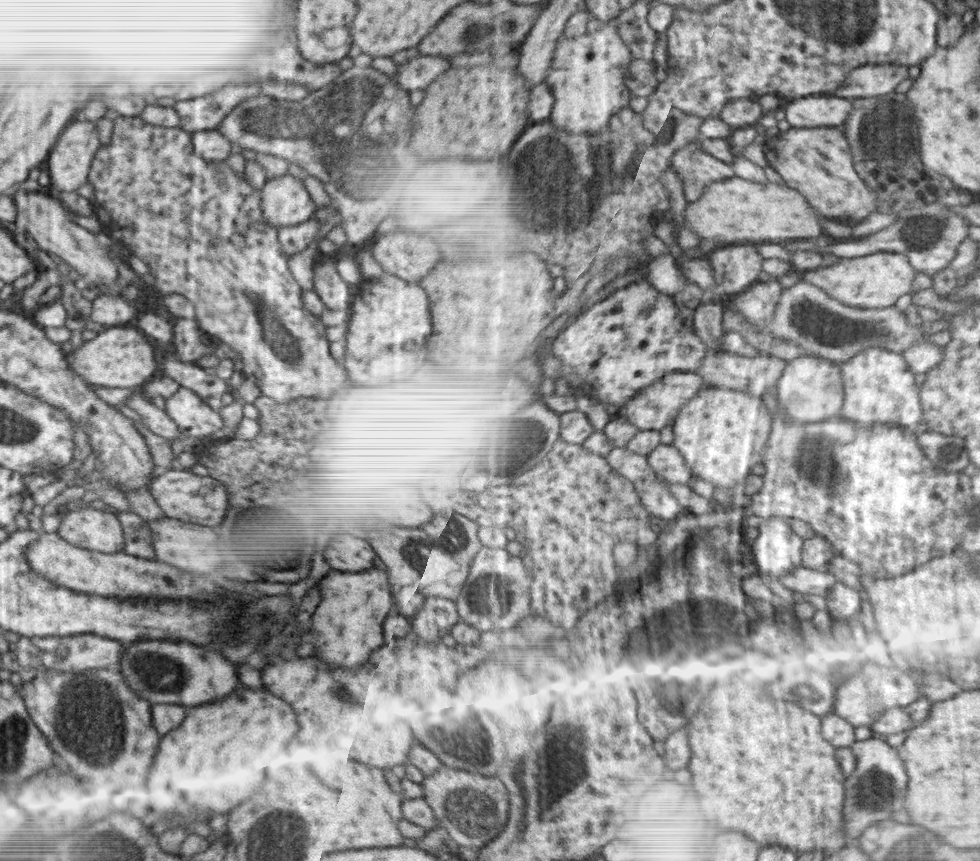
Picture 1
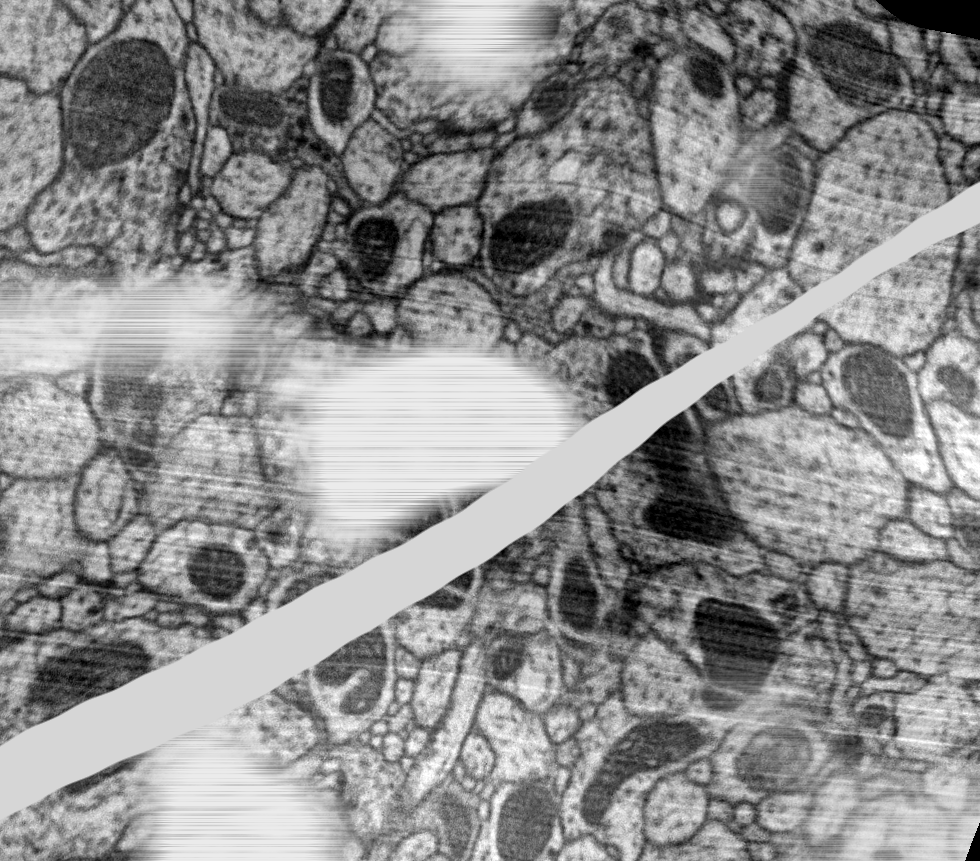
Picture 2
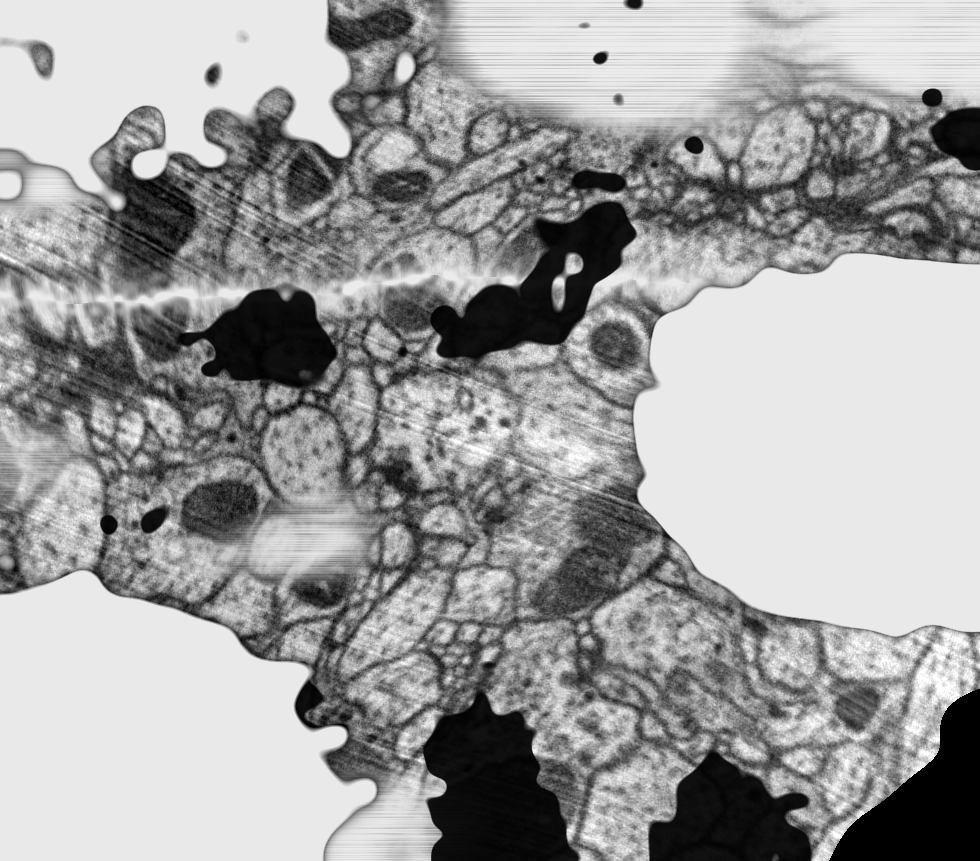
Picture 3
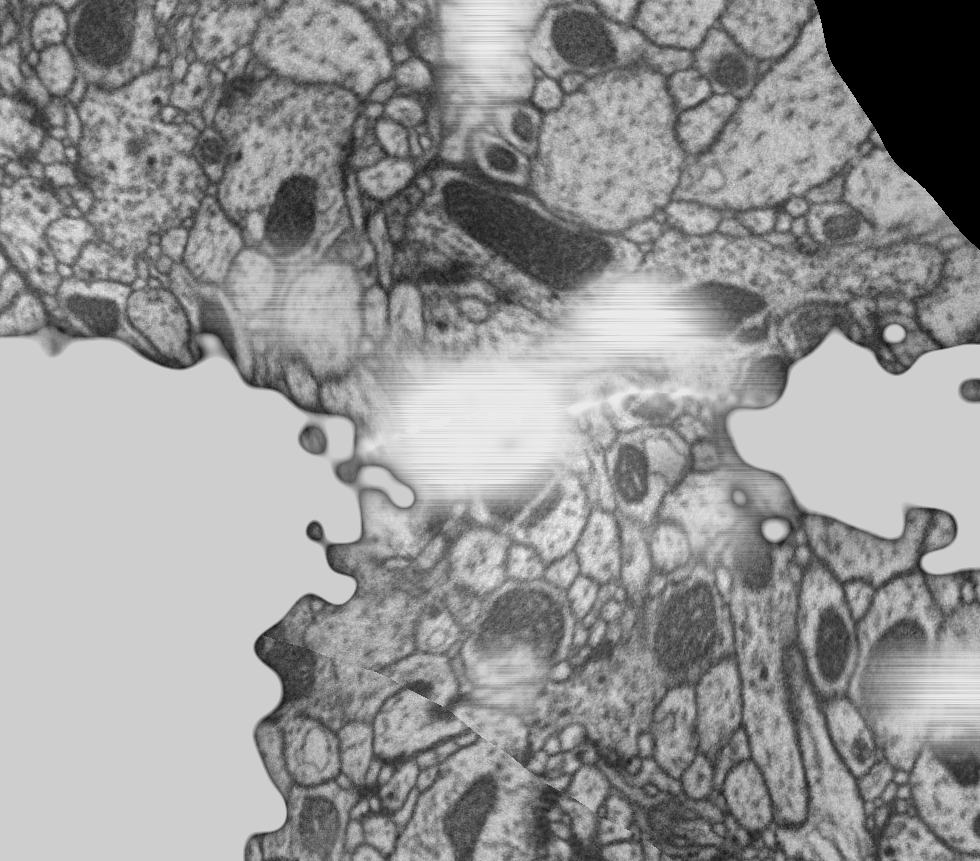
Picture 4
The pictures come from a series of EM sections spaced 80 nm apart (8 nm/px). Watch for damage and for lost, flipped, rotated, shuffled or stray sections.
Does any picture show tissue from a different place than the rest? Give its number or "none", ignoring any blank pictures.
none

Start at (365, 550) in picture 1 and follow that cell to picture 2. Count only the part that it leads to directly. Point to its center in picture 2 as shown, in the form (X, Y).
(477, 758)

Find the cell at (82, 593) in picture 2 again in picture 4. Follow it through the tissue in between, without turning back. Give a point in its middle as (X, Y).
(379, 831)

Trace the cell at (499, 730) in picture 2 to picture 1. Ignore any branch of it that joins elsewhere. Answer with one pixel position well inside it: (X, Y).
(348, 625)

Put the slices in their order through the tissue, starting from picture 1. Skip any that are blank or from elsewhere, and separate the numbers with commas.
1, 4, 3, 2

